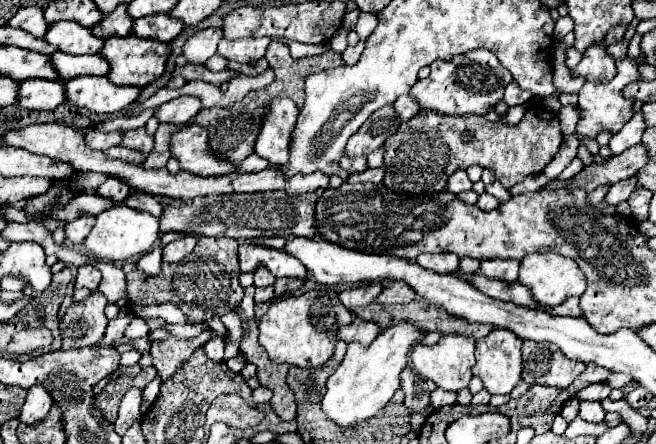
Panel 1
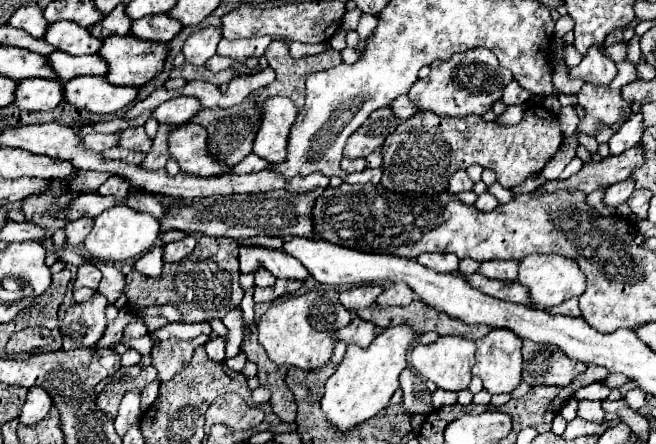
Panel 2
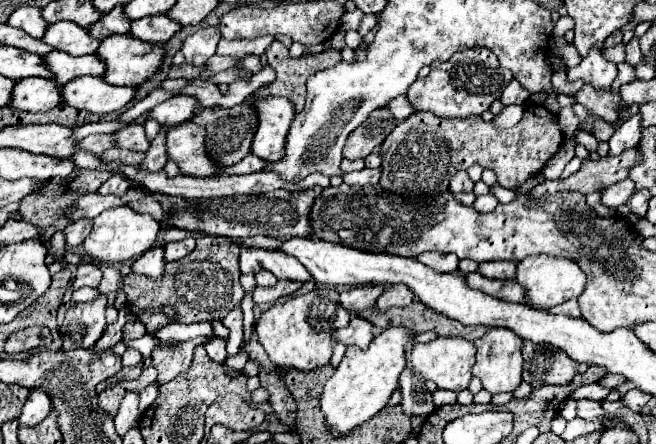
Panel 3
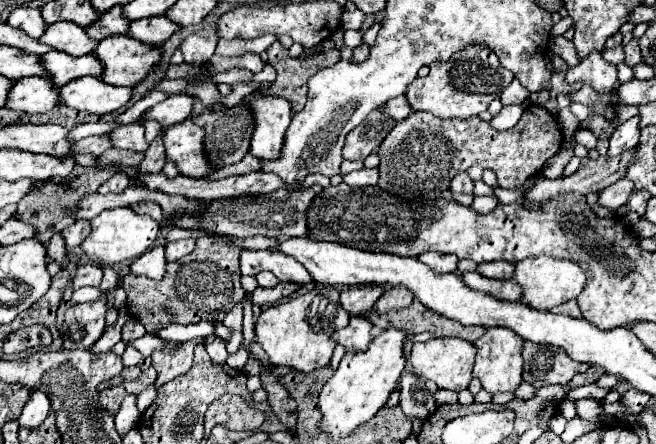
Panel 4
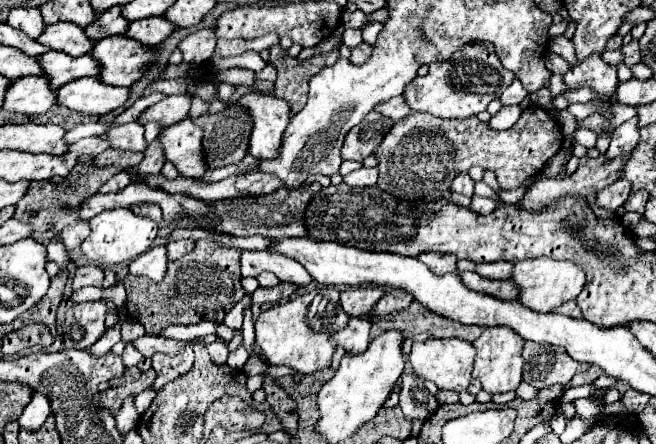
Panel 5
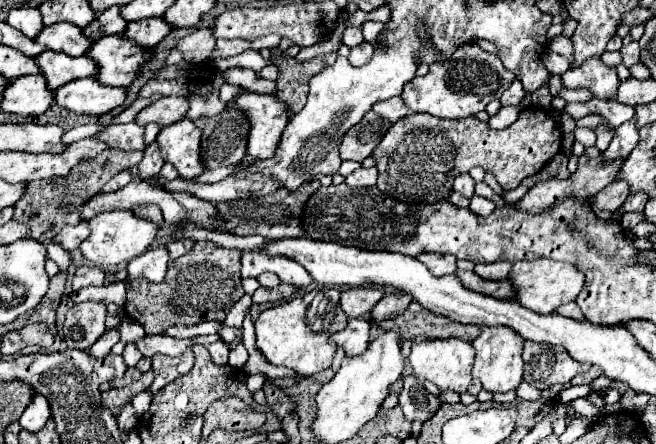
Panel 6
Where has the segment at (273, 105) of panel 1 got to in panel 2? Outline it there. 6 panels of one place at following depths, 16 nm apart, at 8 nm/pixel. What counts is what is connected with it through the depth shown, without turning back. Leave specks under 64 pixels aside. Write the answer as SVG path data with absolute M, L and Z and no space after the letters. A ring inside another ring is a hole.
M268 98L260 104L260 128L254 140L254 154L268 162L286 158L286 142L290 126L298 110L288 98Z

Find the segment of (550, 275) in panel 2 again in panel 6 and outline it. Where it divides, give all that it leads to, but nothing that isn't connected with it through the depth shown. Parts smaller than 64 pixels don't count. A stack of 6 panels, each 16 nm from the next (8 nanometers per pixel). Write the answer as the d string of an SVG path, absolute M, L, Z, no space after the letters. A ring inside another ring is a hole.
M536 260L536 262L516 262L512 266L512 272L508 276L512 288L516 288L516 300L524 304L524 308L534 308L534 312L540 314L552 314L558 306L568 304L576 300L576 296L582 290L584 284L584 274L564 262L552 262L552 260Z

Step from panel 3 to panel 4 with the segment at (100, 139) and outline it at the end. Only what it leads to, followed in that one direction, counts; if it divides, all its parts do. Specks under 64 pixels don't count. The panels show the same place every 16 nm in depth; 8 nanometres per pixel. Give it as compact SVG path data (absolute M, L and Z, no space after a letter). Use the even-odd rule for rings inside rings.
M88 136L76 142L76 152L90 152L92 156L100 156L106 148L110 148L110 140L106 136Z

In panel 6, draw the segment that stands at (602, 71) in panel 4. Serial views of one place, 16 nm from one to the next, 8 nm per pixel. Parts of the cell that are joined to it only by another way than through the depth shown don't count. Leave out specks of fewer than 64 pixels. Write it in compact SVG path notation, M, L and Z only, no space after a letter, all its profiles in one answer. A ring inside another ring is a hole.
M590 58L580 68L564 72L562 84L574 90L588 88L594 94L594 98L610 100L616 96L620 80L616 76L616 68L604 66L600 58Z

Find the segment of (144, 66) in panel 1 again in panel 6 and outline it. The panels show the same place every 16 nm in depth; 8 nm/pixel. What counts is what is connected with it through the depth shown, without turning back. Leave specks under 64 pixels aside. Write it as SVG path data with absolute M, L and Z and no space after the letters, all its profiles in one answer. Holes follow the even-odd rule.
M118 34L92 42L86 56L96 62L96 80L104 86L128 86L136 78L138 66L148 58L146 50Z

